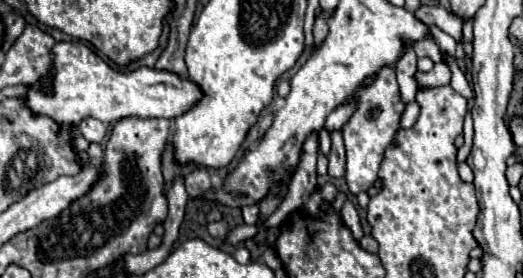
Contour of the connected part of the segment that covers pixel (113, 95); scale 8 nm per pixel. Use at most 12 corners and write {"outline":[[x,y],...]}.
{"outline":[[80,41],[52,47],[24,105],[56,123],[168,117],[200,89],[112,69]]}

